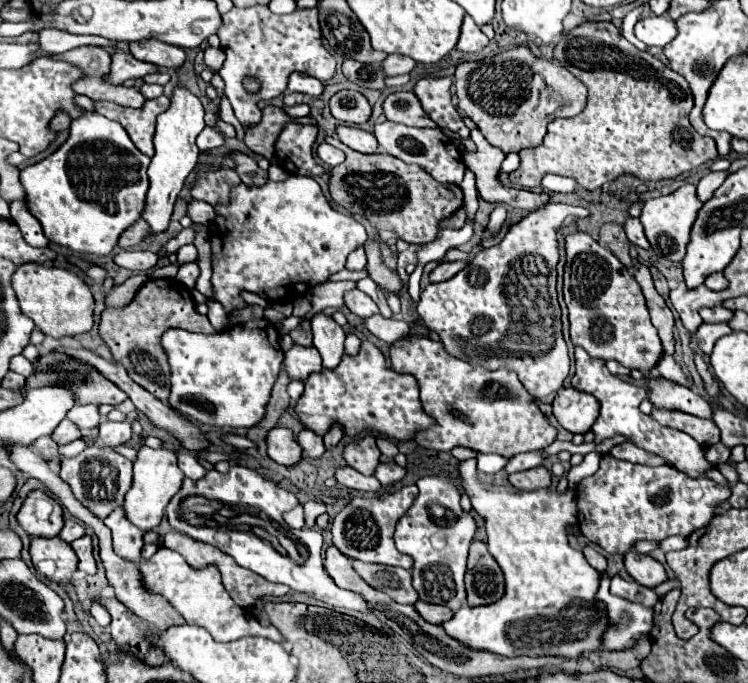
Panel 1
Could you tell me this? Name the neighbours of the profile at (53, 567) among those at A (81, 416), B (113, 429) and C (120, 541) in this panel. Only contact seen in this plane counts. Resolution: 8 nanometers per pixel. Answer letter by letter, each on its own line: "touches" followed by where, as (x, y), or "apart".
A: apart
B: apart
C: apart

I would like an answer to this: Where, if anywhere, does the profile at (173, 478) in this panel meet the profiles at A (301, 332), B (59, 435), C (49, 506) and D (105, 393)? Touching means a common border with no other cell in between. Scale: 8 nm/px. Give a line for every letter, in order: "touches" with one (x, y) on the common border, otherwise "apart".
A: apart
B: apart
C: apart
D: apart

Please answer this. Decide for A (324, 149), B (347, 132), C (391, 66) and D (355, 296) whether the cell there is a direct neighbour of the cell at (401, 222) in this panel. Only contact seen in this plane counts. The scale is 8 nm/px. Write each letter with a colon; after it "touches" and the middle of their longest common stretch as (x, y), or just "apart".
A: touches (342, 161)
B: touches (357, 150)
C: apart
D: apart

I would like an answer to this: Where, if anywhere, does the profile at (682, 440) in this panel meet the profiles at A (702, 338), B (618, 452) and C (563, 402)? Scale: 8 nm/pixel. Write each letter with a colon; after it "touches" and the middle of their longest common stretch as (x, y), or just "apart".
A: apart
B: touches (648, 450)
C: touches (596, 400)

